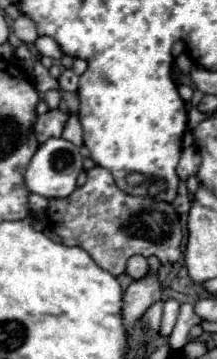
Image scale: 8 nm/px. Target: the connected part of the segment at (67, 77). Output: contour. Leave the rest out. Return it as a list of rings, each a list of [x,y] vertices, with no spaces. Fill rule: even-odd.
[[[65,69],[61,75],[59,75],[59,87],[63,89],[63,91],[77,91],[77,87],[79,87],[79,77],[71,71],[71,69]]]

